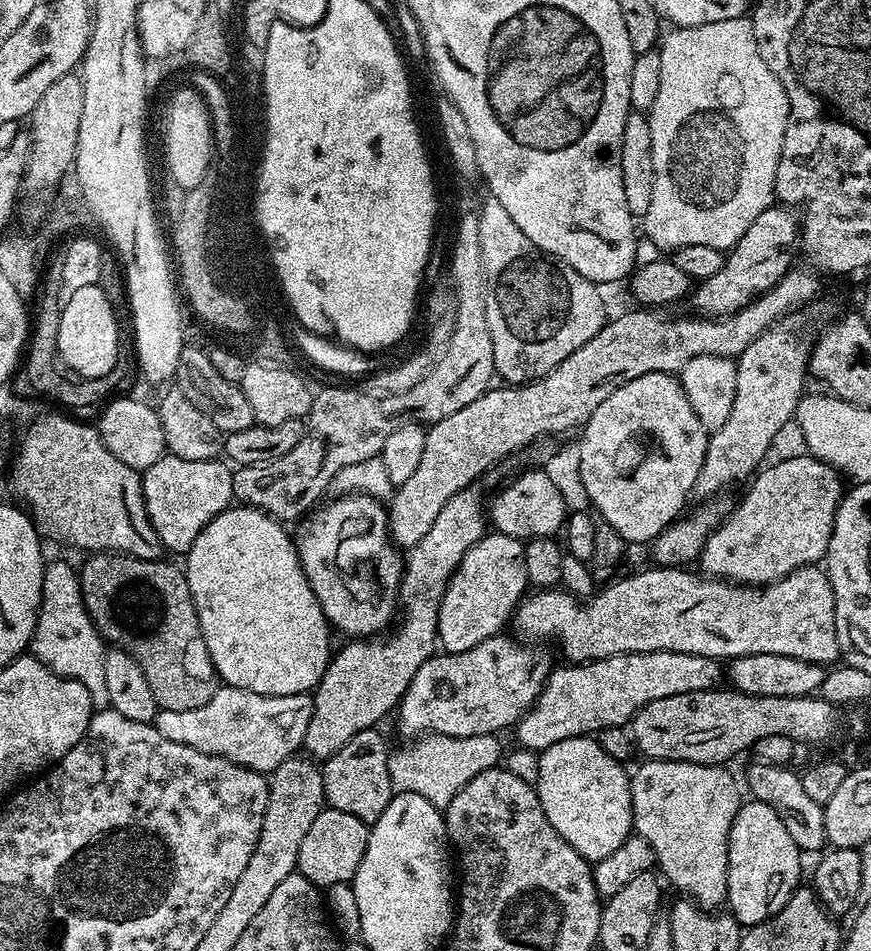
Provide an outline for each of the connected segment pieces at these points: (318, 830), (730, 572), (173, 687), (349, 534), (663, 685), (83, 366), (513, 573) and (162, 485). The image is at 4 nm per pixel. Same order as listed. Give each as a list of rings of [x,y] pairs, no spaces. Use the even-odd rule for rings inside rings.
[[[325,807],[324,811],[318,814],[318,818],[314,818],[310,830],[306,830],[306,838],[302,838],[296,863],[300,875],[321,890],[329,889],[332,884],[351,882],[362,862],[362,854],[366,854],[369,831],[369,825],[354,818],[354,814]]]
[[[811,454],[803,455],[780,460],[777,464],[769,463],[755,473],[754,479],[747,485],[748,493],[741,498],[740,505],[725,515],[720,527],[713,530],[700,552],[698,564],[704,567],[701,569],[707,575],[733,584],[763,586],[772,584],[807,564],[819,565],[827,557],[834,518],[840,501],[846,495],[846,484],[841,473],[829,464],[817,460]]]
[[[92,554],[87,558],[84,569],[81,567],[78,572],[80,593],[100,635],[109,645],[128,652],[139,662],[160,708],[194,710],[198,706],[206,706],[206,702],[214,698],[218,677],[200,629],[185,569],[167,564],[164,558],[143,560],[123,554]]]
[[[353,494],[337,496],[329,501],[329,504],[321,503],[299,525],[300,533],[295,533],[294,536],[296,553],[300,555],[302,570],[322,606],[329,625],[335,631],[337,628],[338,631],[345,632],[345,637],[348,638],[371,638],[383,633],[387,629],[384,627],[388,623],[391,625],[398,616],[404,560],[389,537],[389,509],[375,496]]]
[[[623,652],[620,656],[607,656],[583,664],[569,663],[568,668],[553,667],[544,681],[540,697],[532,703],[527,714],[516,721],[516,744],[521,748],[543,750],[562,738],[598,734],[604,728],[619,728],[627,725],[636,711],[658,698],[670,698],[670,694],[690,694],[715,689],[722,680],[722,664],[714,656],[699,656],[685,652]]]
[[[99,284],[85,286],[63,301],[58,322],[58,354],[70,370],[86,378],[110,374],[119,356],[121,325],[116,322],[116,309],[107,301]]]
[[[492,530],[474,542],[454,570],[438,610],[436,639],[445,653],[470,650],[491,636],[505,631],[504,623],[513,619],[516,607],[530,585],[526,578],[524,544],[506,534]]]
[[[171,454],[154,462],[154,466],[143,469],[146,514],[169,553],[188,553],[194,546],[194,538],[198,538],[198,534],[206,530],[211,520],[230,507],[234,500],[232,473],[233,469],[220,458],[187,460]]]

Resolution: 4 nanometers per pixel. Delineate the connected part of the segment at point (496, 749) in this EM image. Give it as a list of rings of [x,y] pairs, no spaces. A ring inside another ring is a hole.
[[[429,733],[411,741],[408,746],[393,751],[389,757],[391,786],[393,793],[421,794],[436,808],[447,808],[454,795],[471,778],[476,777],[482,770],[497,767],[504,758],[504,749],[500,738],[490,735],[438,735]]]

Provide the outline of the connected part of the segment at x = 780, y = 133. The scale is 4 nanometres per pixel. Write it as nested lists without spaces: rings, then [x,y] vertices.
[[[743,19],[726,22],[710,22],[699,24],[693,28],[677,27],[672,33],[663,37],[658,48],[662,58],[662,82],[658,85],[658,98],[654,98],[652,111],[647,113],[650,122],[650,138],[652,139],[652,157],[654,158],[654,198],[650,198],[650,210],[646,210],[643,221],[648,223],[648,236],[660,248],[675,250],[682,246],[714,246],[721,250],[732,248],[750,230],[750,222],[758,218],[766,209],[773,207],[776,195],[776,171],[778,158],[782,154],[782,142],[786,134],[788,121],[788,99],[782,82],[762,62],[762,54],[758,54],[756,39],[752,33],[751,23]]]

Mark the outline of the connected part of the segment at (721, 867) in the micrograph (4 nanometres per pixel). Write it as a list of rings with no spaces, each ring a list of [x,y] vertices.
[[[648,760],[630,776],[632,826],[635,835],[646,838],[656,855],[659,875],[669,880],[692,903],[716,910],[728,899],[728,839],[730,826],[742,803],[740,788],[729,769],[715,764],[691,764],[681,760]]]

